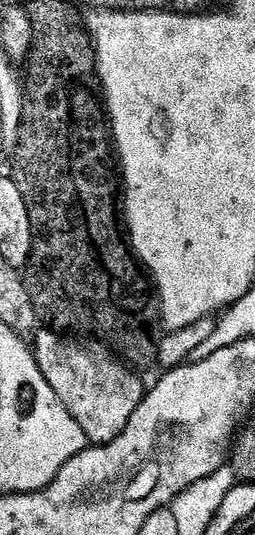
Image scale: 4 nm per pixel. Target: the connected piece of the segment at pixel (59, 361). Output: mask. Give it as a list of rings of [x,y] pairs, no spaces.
[[[47,328],[35,331],[34,353],[36,363],[46,376],[46,384],[54,388],[58,400],[70,412],[70,416],[82,428],[89,443],[104,446],[114,440],[130,424],[134,408],[142,404],[146,385],[133,367],[125,364],[107,346],[95,340],[81,340]]]

